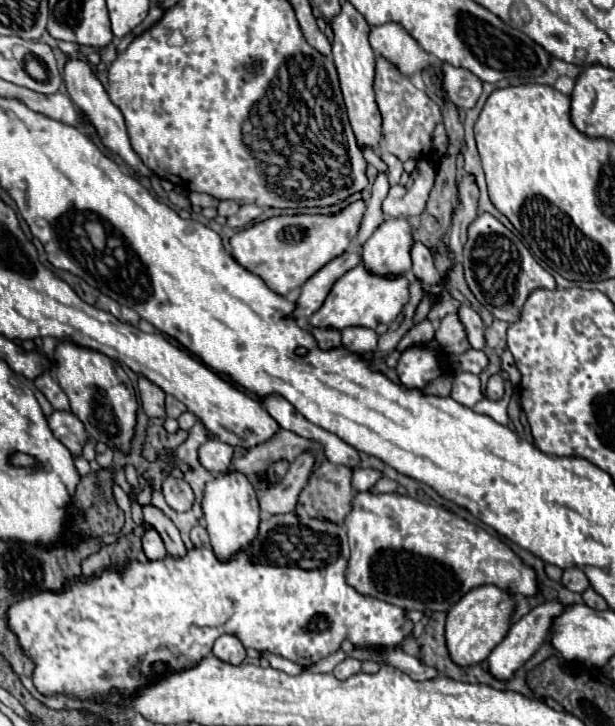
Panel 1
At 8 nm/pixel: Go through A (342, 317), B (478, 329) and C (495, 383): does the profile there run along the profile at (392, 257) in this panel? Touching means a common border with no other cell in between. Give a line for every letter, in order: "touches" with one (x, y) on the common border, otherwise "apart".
A: touches (380, 275)
B: apart
C: apart

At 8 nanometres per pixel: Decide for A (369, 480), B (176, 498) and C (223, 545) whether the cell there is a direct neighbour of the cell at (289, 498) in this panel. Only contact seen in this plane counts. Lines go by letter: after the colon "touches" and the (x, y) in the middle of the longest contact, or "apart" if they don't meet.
A: apart
B: apart
C: touches (259, 502)

